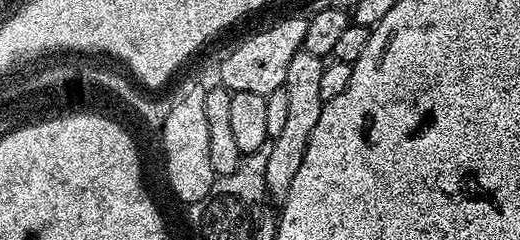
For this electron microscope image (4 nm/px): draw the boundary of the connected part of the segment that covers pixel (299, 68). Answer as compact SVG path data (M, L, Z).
M304 49L297 51L287 65L285 92L287 93L287 122L279 137L271 140L267 147L267 177L265 189L270 200L283 201L291 189L291 181L295 181L295 173L299 165L303 165L303 153L307 149L307 141L311 137L311 129L315 129L319 121L319 113L323 106L321 86L325 83L325 67L322 56L312 55Z

